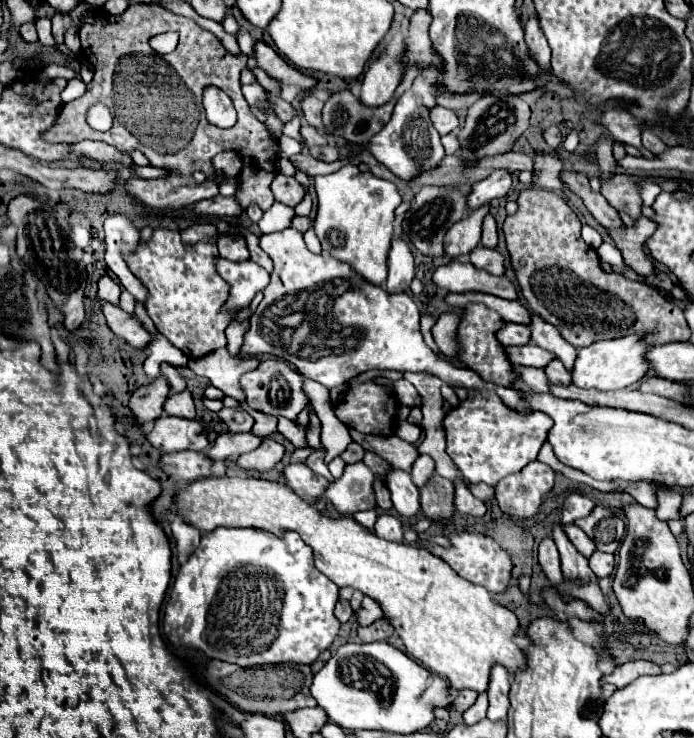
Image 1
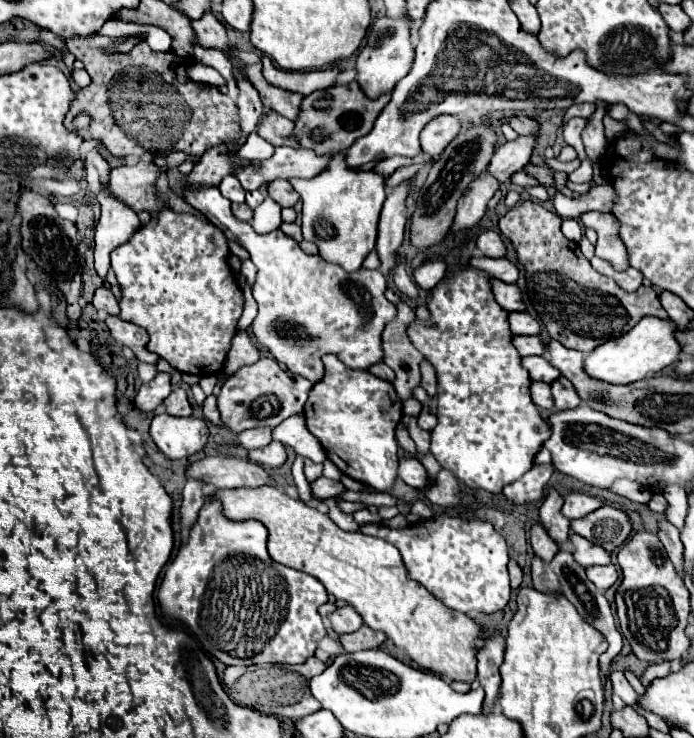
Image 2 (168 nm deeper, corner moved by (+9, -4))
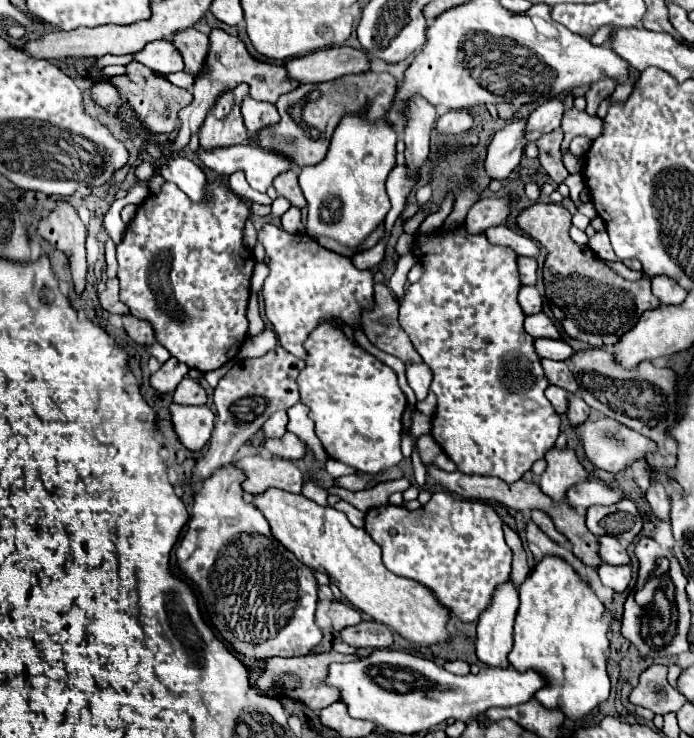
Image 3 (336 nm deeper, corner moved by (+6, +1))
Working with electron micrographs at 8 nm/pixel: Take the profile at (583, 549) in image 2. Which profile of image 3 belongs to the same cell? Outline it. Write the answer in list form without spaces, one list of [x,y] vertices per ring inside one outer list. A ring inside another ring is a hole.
[[[599,536],[599,552],[597,554],[605,564],[613,564],[613,566],[629,564],[627,550],[613,536]]]

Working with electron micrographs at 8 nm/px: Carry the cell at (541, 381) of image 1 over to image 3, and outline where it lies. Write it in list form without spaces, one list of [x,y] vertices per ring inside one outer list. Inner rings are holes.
[[[549,386],[549,388],[545,390],[545,396],[547,396],[547,400],[553,404],[553,408],[555,408],[559,414],[567,412],[567,396],[569,396],[569,392],[565,392],[565,390],[557,388],[557,386]]]

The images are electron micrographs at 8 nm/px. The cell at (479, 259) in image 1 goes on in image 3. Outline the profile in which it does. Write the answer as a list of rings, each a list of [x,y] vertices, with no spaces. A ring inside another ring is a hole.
[[[519,256],[519,258],[517,258],[517,266],[519,266],[519,278],[521,278],[521,284],[535,284],[537,262],[535,262],[533,258]]]

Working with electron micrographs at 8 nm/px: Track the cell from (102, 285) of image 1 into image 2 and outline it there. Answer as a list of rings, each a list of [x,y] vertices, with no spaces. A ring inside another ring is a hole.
[[[100,287],[100,289],[96,289],[96,295],[94,295],[92,305],[94,305],[96,309],[104,309],[108,315],[118,315],[118,313],[120,313],[118,301],[116,301],[114,293],[112,293],[108,287]]]

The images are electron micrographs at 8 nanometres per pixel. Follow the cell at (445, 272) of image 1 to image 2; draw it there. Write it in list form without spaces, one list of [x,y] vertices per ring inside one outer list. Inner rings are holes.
[[[492,281],[492,291],[494,297],[498,301],[498,305],[502,305],[506,311],[524,311],[526,305],[522,301],[522,291],[518,289],[518,285],[508,285],[502,281]]]

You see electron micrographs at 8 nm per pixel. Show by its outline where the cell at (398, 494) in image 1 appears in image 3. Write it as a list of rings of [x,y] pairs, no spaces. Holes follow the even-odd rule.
[[[331,324],[319,326],[305,342],[309,360],[297,378],[301,402],[309,406],[315,434],[329,458],[361,472],[383,472],[403,460],[401,430],[407,398],[397,384],[395,372],[353,344]]]

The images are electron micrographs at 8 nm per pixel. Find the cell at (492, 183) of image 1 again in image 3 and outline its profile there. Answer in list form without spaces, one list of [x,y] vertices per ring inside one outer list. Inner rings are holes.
[[[547,100],[545,104],[539,104],[527,118],[525,140],[537,142],[547,132],[553,132],[555,128],[559,128],[563,112],[565,112],[565,106],[561,100]]]

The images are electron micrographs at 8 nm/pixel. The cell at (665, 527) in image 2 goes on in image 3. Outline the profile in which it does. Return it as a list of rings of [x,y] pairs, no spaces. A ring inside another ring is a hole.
[[[651,484],[647,490],[647,500],[651,504],[653,514],[661,520],[669,524],[669,512],[671,512],[671,500],[665,492],[665,488],[661,484]]]

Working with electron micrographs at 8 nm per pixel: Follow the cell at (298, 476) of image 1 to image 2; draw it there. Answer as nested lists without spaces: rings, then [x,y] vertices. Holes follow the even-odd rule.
[[[326,477],[316,479],[310,487],[312,487],[312,495],[316,495],[320,499],[330,499],[330,497],[338,499],[346,491],[346,487],[340,481],[332,481],[332,479],[326,479]]]

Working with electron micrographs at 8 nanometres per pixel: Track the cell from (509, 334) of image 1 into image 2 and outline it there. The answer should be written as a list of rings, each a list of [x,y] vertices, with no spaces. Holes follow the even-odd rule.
[[[516,335],[514,337],[514,347],[518,349],[518,353],[522,357],[528,357],[528,355],[544,355],[546,353],[546,345],[540,337],[522,337],[522,335]]]

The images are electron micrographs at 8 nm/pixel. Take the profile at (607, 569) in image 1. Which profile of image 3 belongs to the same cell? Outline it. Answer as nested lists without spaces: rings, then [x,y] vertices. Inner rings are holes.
[[[597,566],[597,574],[603,582],[603,586],[613,588],[615,592],[623,592],[631,582],[631,566]]]

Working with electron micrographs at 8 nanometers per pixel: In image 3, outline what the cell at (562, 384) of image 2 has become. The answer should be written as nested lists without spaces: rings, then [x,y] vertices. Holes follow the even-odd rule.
[[[569,394],[567,416],[569,416],[571,426],[573,426],[573,424],[581,424],[581,420],[587,420],[589,414],[591,414],[591,408],[589,408],[581,398],[577,398],[575,394]]]

